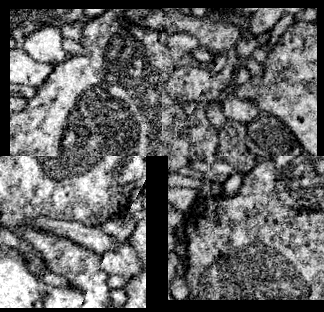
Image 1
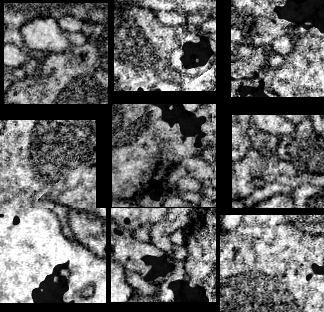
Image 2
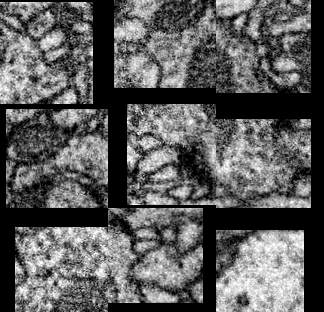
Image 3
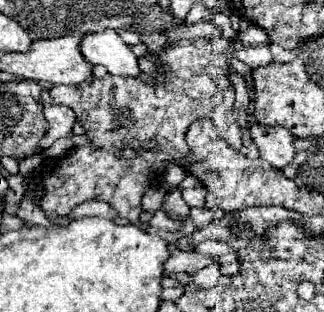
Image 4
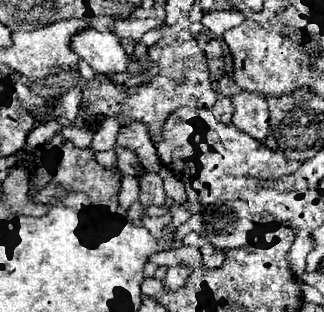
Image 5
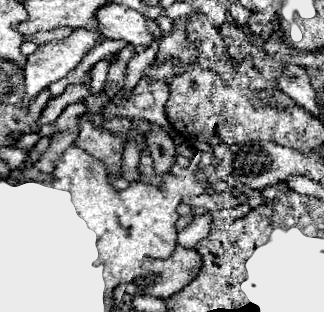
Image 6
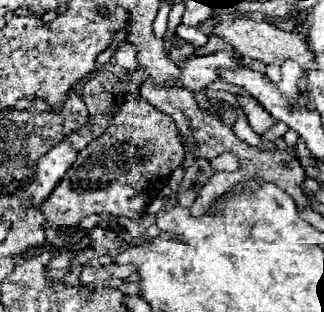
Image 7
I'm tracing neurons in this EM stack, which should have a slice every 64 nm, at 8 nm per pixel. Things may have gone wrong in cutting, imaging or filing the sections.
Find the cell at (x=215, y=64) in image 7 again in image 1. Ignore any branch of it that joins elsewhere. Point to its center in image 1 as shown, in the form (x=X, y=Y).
(x=46, y=46)

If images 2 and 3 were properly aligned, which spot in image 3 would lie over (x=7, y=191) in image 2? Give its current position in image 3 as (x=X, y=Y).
(x=262, y=163)

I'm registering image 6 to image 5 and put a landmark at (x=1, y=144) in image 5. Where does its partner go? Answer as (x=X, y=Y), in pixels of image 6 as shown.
(x=16, y=114)

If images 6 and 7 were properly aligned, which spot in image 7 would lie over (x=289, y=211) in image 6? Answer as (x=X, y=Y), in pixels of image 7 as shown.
(x=36, y=280)

